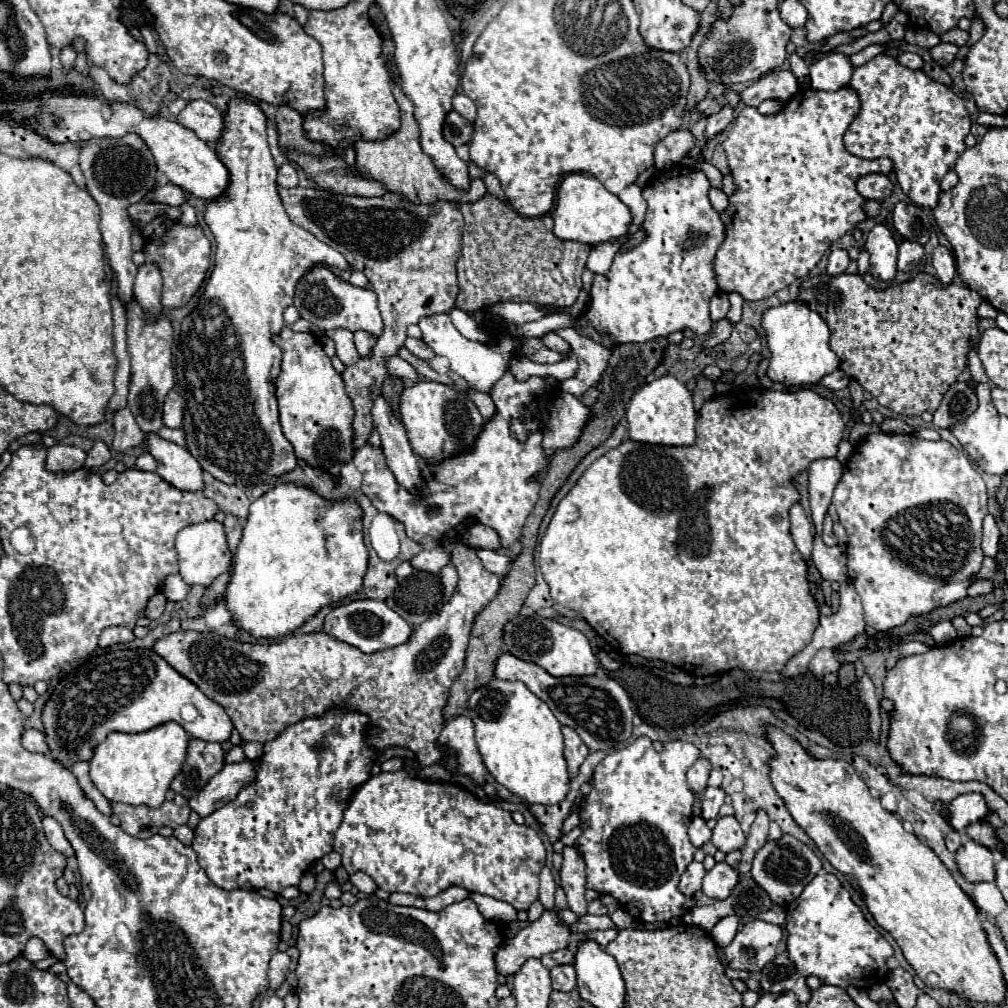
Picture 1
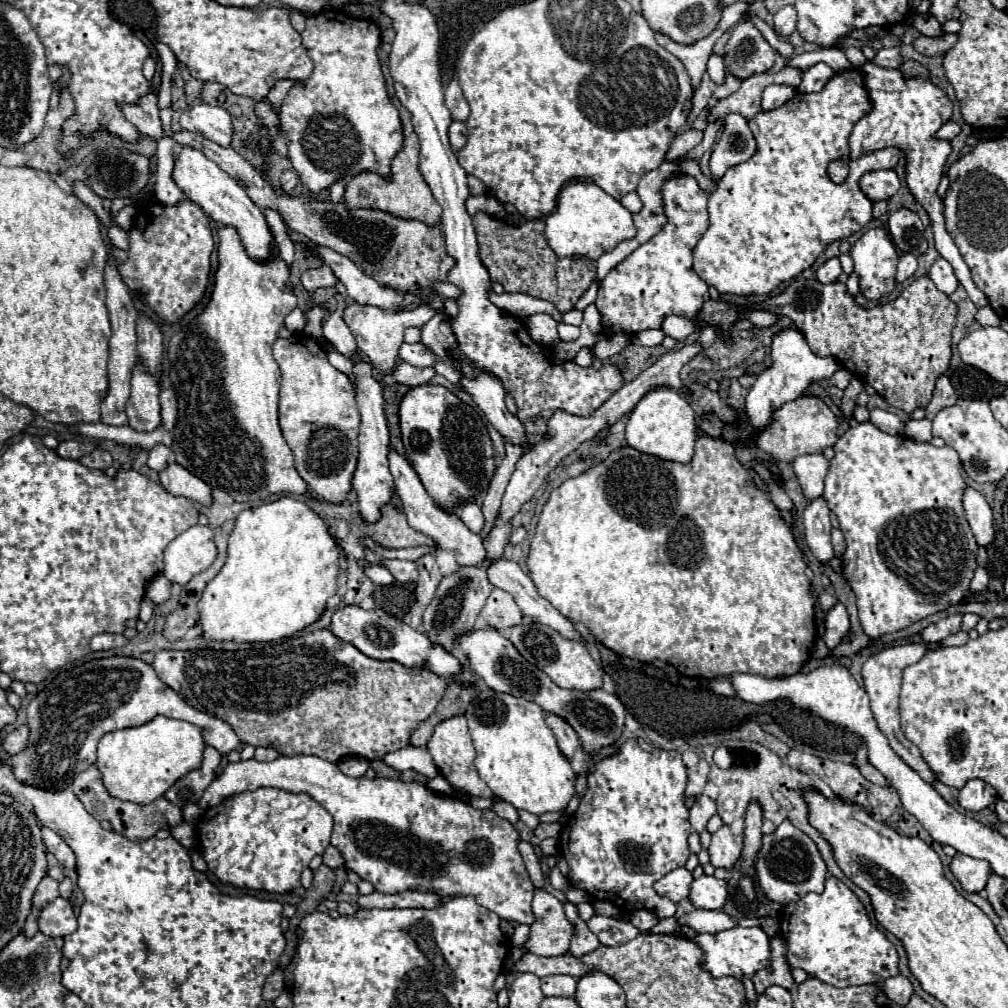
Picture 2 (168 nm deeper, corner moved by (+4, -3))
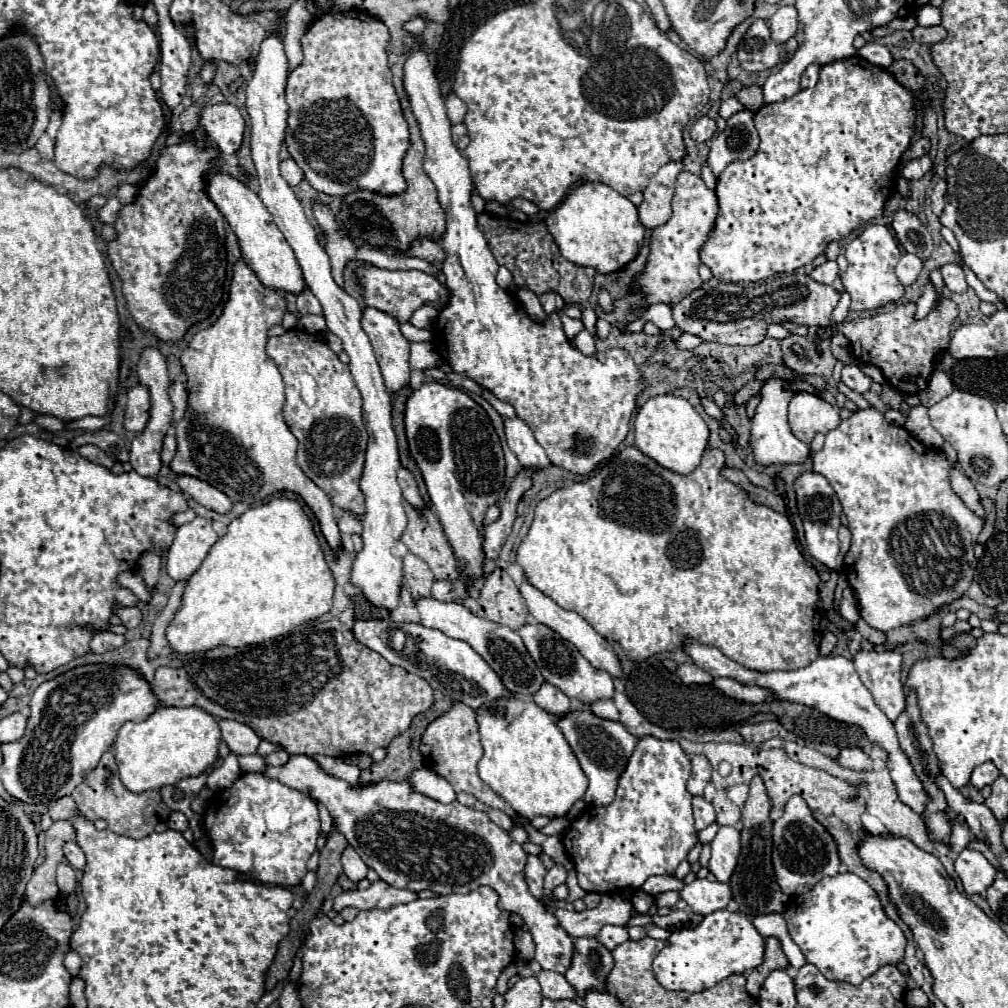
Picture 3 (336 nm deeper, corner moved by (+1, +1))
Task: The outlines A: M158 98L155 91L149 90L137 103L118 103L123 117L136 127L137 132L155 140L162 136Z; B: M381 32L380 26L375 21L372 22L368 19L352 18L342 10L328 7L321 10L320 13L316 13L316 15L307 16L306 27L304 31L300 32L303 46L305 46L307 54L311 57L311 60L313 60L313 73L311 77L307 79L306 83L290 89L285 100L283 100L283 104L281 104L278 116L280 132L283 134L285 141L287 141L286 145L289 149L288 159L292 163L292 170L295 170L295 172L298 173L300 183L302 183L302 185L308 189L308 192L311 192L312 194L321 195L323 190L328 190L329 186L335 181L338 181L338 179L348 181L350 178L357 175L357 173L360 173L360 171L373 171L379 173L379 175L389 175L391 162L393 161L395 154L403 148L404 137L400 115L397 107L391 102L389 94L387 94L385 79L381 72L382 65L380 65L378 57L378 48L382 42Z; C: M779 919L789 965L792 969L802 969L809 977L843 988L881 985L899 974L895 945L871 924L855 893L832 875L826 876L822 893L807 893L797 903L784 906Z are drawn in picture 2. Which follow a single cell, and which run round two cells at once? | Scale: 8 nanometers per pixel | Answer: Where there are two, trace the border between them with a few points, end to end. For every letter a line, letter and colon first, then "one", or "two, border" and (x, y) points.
A: one
B: one
C: one

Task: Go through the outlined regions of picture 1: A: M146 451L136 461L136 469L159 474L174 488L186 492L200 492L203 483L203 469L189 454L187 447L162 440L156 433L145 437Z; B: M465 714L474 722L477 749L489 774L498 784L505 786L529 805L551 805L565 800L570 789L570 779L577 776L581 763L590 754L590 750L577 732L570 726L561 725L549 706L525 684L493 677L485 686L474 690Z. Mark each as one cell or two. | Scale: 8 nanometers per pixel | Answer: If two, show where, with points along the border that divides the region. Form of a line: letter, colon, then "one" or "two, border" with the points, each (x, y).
A: two, border (146, 451), (157, 464), (158, 468), (155, 470)
B: two, border (562, 725), (560, 732), (563, 739), (563, 756), (570, 778)

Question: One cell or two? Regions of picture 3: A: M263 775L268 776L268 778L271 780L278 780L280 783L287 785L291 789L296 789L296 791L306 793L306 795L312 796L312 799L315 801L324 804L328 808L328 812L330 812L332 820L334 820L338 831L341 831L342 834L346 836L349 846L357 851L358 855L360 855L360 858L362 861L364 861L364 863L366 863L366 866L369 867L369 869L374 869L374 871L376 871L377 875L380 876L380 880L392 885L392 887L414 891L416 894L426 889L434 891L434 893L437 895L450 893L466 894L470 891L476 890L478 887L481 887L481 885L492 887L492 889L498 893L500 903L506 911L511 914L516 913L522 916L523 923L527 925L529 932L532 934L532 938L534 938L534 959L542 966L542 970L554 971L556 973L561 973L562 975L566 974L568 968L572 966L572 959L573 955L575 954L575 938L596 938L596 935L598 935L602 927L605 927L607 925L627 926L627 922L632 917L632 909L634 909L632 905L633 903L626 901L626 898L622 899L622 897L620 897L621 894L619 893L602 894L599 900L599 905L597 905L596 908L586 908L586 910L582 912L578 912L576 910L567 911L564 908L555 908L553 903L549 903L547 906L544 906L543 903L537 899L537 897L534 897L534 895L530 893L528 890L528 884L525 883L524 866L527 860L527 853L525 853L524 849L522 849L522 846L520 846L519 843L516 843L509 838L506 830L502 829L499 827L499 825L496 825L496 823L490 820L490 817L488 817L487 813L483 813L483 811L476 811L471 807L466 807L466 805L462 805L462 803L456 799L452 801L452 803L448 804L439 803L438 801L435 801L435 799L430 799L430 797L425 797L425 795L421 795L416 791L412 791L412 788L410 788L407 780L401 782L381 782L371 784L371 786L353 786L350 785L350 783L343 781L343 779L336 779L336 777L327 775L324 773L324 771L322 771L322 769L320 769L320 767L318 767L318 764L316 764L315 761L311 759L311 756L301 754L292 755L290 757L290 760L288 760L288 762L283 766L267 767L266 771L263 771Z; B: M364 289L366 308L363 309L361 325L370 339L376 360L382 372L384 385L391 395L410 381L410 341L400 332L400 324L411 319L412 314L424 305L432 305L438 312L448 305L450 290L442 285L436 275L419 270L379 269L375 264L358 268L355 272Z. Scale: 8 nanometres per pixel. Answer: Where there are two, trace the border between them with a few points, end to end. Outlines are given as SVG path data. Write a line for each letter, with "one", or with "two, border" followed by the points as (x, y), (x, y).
A: two, border (547, 906), (559, 924), (570, 935), (575, 937)
B: two, border (367, 307), (371, 306), (389, 314), (399, 324)

